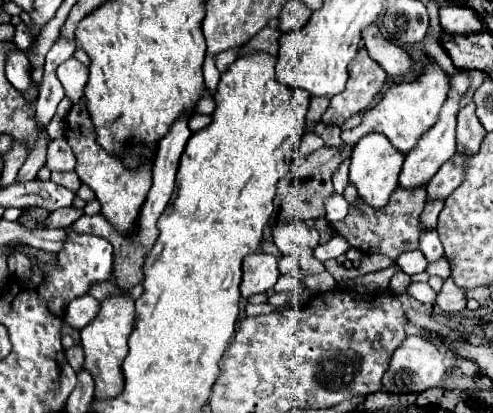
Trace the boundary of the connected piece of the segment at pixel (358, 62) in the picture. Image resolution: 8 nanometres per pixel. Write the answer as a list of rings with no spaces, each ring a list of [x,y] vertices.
[[[362,46],[350,64],[350,78],[346,88],[342,94],[330,98],[330,106],[320,120],[324,124],[342,126],[350,116],[368,110],[374,104],[374,98],[380,94],[386,80],[388,74],[384,74],[384,68],[380,68]]]

